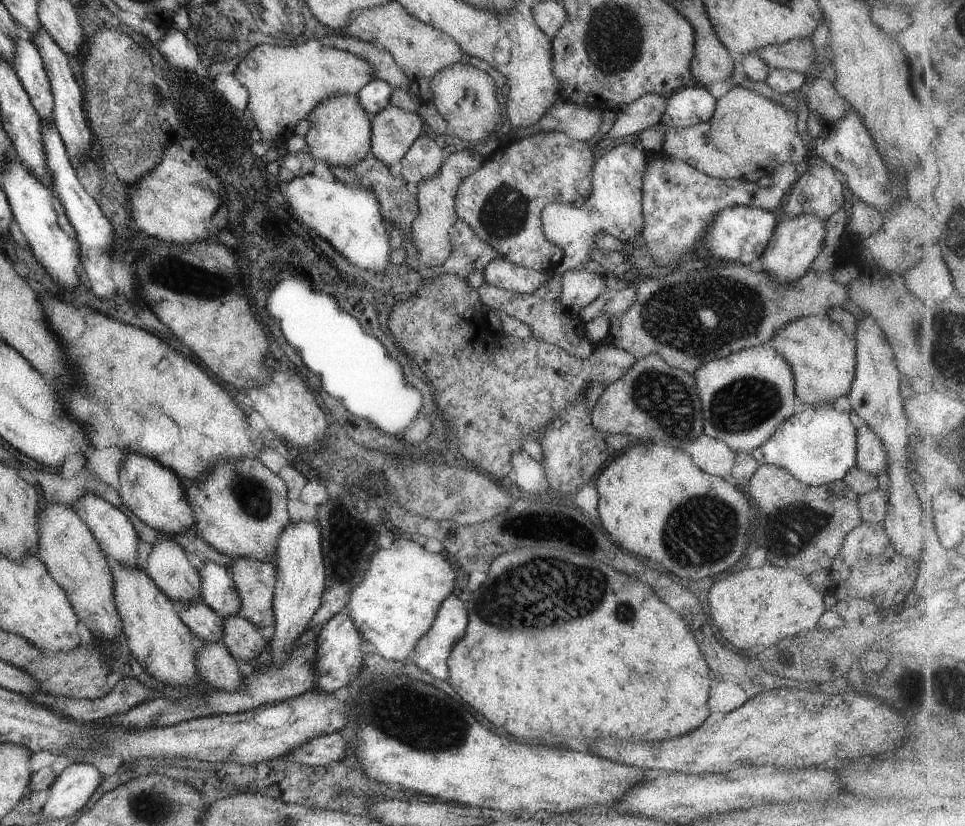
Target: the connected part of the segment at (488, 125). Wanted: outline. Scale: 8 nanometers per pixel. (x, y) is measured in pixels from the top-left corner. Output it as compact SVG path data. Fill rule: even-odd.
M465 64L445 66L429 82L433 96L431 104L445 120L447 132L464 142L485 141L497 129L501 110L495 89L493 80L485 72Z

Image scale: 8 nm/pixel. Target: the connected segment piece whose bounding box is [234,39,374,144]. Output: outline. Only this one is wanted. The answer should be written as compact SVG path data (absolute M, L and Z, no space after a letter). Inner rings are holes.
M317 39L291 47L257 44L249 50L237 64L234 72L237 82L248 93L246 110L249 110L255 127L261 135L260 140L270 144L274 139L286 139L291 135L295 124L307 117L307 114L333 94L353 94L365 87L373 79L373 68L337 48L328 48Z

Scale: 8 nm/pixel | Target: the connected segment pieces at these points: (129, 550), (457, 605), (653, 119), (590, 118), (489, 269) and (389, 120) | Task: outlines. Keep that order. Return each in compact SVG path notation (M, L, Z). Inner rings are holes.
M81 492L79 500L75 502L75 510L80 511L80 514L85 514L84 524L89 528L91 535L99 544L100 550L104 553L107 560L115 560L121 566L127 568L135 568L137 564L137 532L131 524L130 516L119 511L115 506L112 506L103 500L99 494L95 492Z
M449 594L437 608L435 620L429 626L429 630L417 640L415 648L410 655L411 665L417 666L420 670L427 672L433 678L448 679L447 656L451 653L454 645L465 635L465 628L468 625L468 614L465 602L459 594Z
M645 94L630 104L625 104L615 112L611 129L606 135L606 140L624 140L636 132L657 125L663 114L663 106L667 97L659 94Z
M556 99L533 126L519 128L516 135L518 138L529 138L547 132L559 132L573 140L585 142L592 138L599 128L599 114L599 109L584 108L569 100Z
M501 257L491 260L482 270L484 282L518 294L531 294L551 278L551 270L535 271L509 263Z
M385 106L371 116L369 151L389 167L405 155L426 127L420 117L397 106Z

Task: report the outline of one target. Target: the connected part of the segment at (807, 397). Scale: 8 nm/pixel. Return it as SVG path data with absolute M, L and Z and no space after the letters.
M806 315L787 322L783 328L775 330L775 334L769 338L771 348L787 362L791 376L793 376L793 396L796 400L806 405L817 405L829 403L840 396L847 395L851 387L855 367L854 338L849 338L845 332L844 325L831 321L825 315Z

